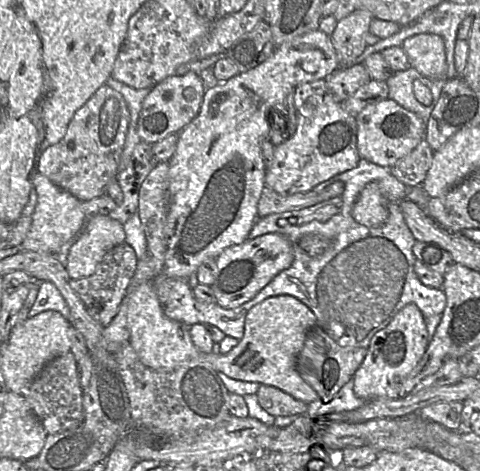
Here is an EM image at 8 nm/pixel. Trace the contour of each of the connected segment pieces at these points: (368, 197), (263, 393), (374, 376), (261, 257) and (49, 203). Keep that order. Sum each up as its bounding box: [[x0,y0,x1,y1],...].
[[352,182,388,228],[256,385,305,418],[353,303,427,401],[211,234,294,309],[21,172,85,255]]

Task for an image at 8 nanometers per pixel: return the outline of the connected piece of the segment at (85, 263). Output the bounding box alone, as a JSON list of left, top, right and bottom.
[68,214,124,279]

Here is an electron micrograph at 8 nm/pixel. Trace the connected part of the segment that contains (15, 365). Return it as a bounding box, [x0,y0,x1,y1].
[1,310,70,394]

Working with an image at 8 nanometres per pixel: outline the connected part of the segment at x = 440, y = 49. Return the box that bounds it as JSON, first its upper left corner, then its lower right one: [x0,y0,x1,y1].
[402,33,447,80]

